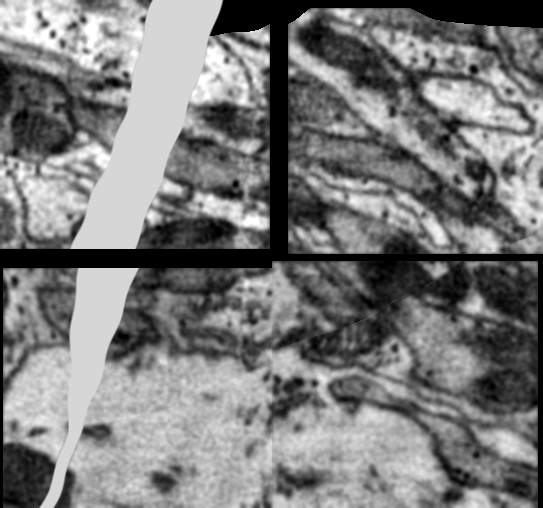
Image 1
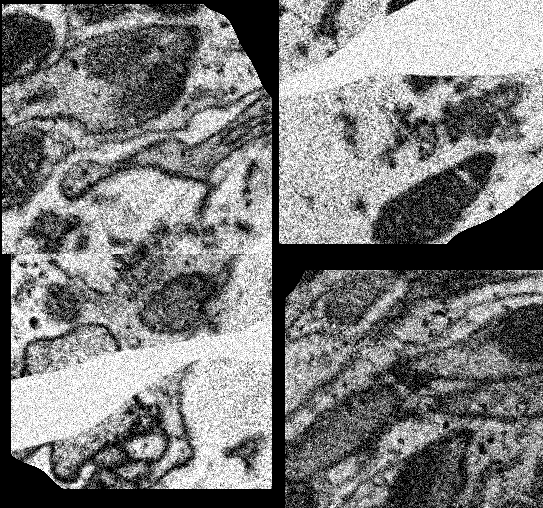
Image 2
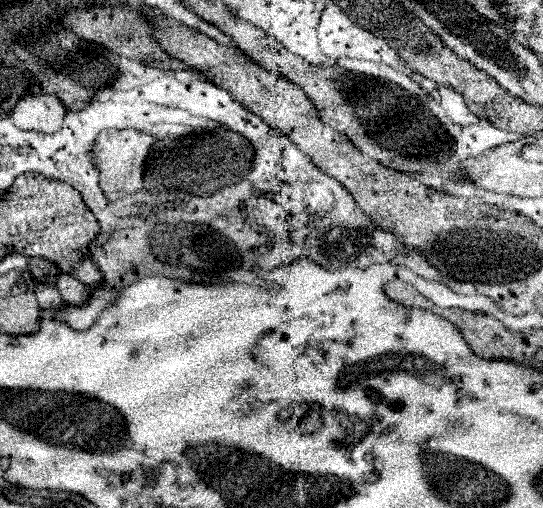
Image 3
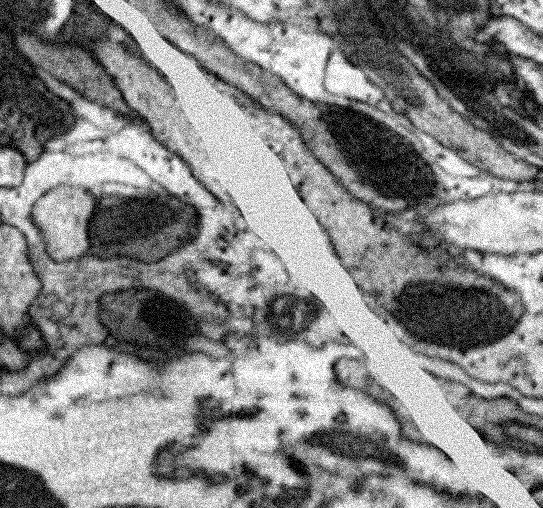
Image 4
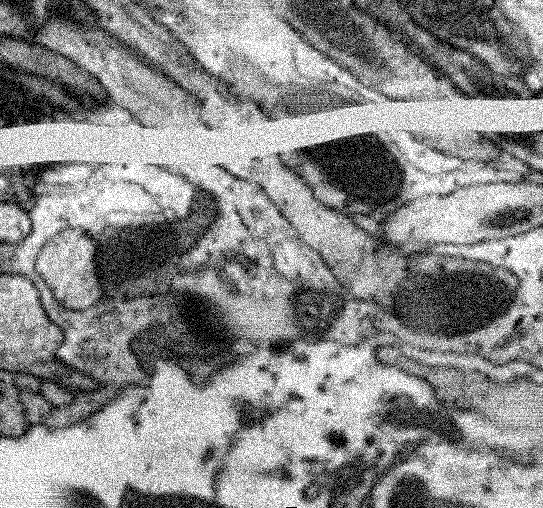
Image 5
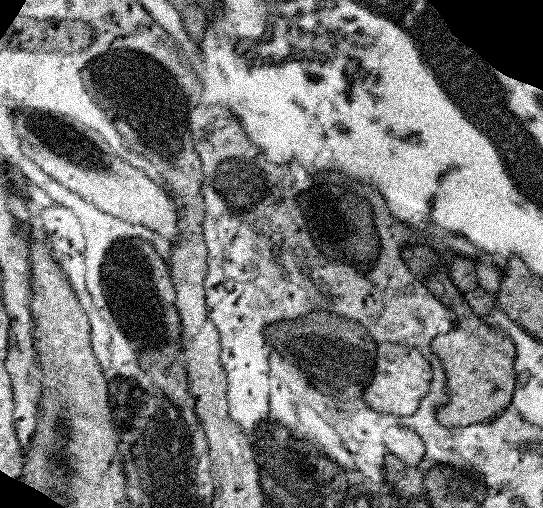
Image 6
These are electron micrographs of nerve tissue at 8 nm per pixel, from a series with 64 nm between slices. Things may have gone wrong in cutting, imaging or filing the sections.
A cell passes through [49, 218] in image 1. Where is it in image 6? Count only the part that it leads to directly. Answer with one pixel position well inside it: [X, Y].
[403, 375]

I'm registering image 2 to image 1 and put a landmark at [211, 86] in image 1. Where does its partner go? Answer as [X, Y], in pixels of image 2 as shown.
[303, 373]

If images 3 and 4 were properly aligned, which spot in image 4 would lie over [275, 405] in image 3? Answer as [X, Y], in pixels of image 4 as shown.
[211, 469]

